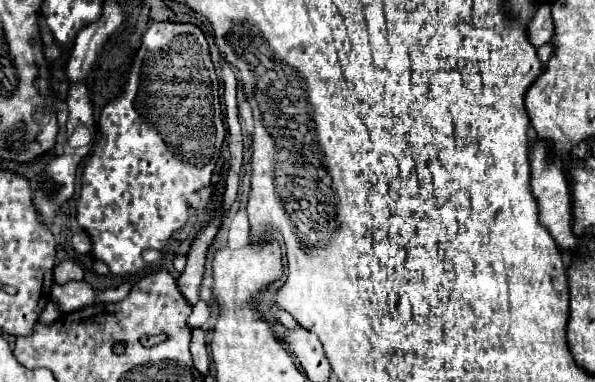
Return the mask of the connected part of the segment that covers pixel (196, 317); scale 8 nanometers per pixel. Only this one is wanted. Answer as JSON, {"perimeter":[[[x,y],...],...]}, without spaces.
{"perimeter":[[[197,302],[197,304],[193,306],[193,312],[191,312],[189,320],[187,320],[189,328],[191,328],[191,330],[201,328],[201,326],[205,324],[207,316],[209,316],[209,306],[207,306],[207,302]]]}

